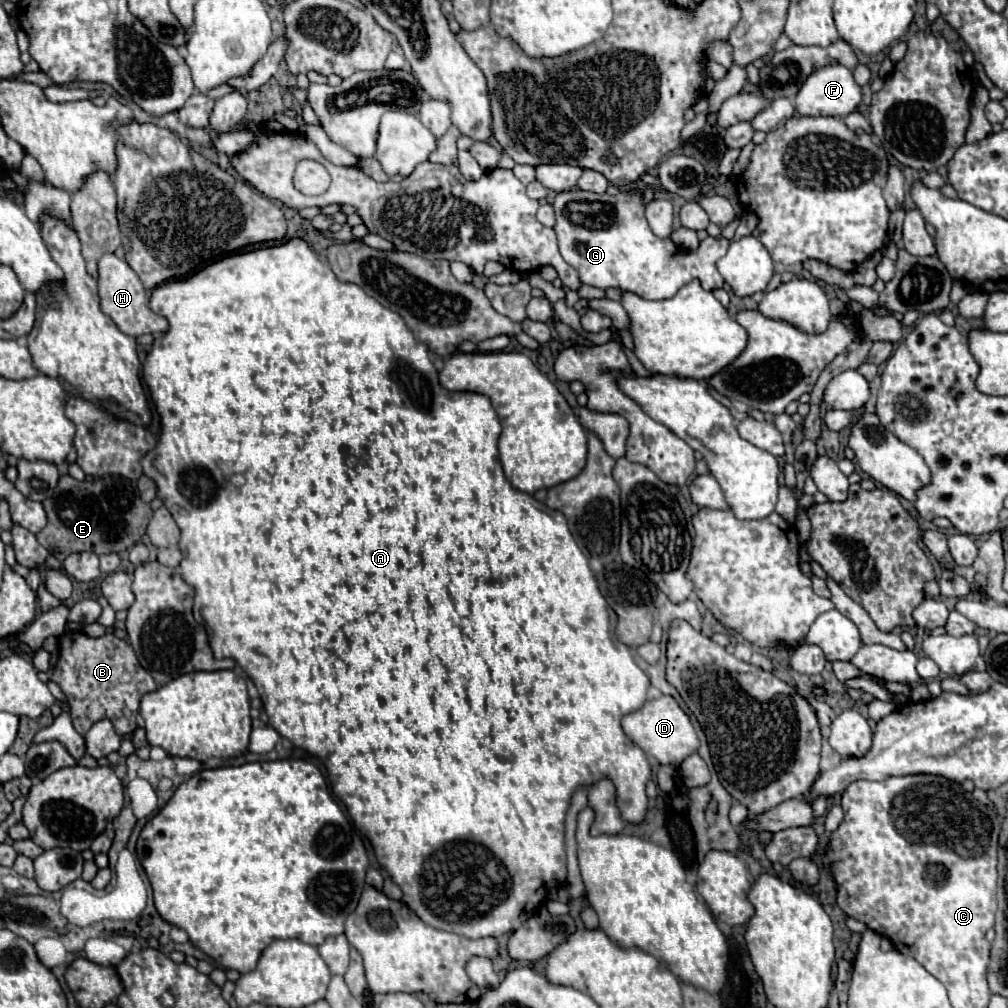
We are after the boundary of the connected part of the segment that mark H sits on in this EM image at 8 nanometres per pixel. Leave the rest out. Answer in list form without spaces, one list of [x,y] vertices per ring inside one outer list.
[[[104,254],[100,258],[100,262],[98,262],[98,290],[100,290],[102,312],[108,314],[124,334],[142,336],[142,334],[158,334],[158,332],[168,330],[168,320],[150,310],[148,292],[142,286],[138,274],[128,266],[126,260],[116,258],[114,254]]]

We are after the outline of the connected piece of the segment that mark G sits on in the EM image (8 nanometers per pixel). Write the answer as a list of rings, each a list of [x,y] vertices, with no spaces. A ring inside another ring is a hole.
[[[572,188],[566,192],[558,192],[552,206],[556,214],[554,232],[558,236],[560,254],[570,266],[576,268],[584,284],[602,290],[628,290],[646,300],[672,298],[678,288],[682,288],[690,280],[700,280],[702,288],[710,292],[722,288],[724,284],[720,272],[716,270],[716,260],[726,254],[730,242],[722,236],[708,236],[700,242],[700,248],[696,252],[684,252],[672,240],[656,238],[644,216],[646,202],[642,194],[620,190],[616,196],[610,196]],[[572,202],[590,202],[596,204],[598,210],[592,214],[576,214],[578,222],[572,222]]]

